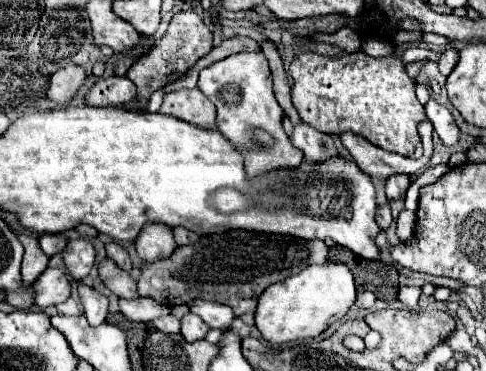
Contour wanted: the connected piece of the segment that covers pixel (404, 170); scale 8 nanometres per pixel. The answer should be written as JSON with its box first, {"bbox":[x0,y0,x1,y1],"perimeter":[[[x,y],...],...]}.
{"bbox":[339,117,433,178],"perimeter":[[[427,117],[419,123],[418,132],[424,148],[423,156],[419,160],[383,150],[355,132],[343,132],[339,134],[339,140],[349,150],[359,168],[363,168],[363,172],[367,172],[369,176],[373,178],[389,178],[393,174],[411,176],[427,166],[433,153],[433,125]]]}

